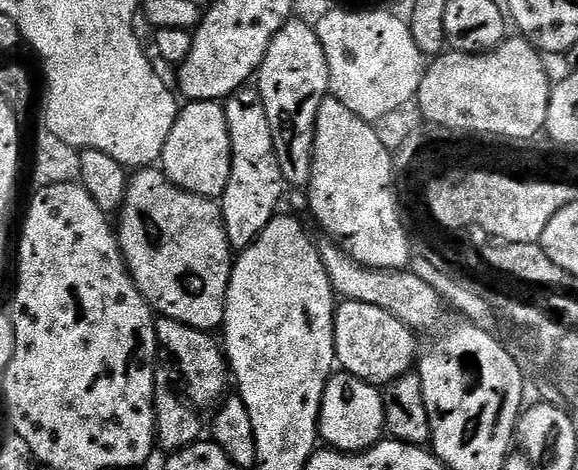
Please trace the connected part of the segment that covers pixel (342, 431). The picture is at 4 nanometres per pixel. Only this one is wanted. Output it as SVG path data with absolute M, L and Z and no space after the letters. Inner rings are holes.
M334 374L329 378L329 385L325 388L323 402L321 403L321 427L319 436L325 440L330 449L346 454L360 454L369 451L374 444L381 443L385 426L385 405L386 401L376 387L365 384L359 378L346 374Z

